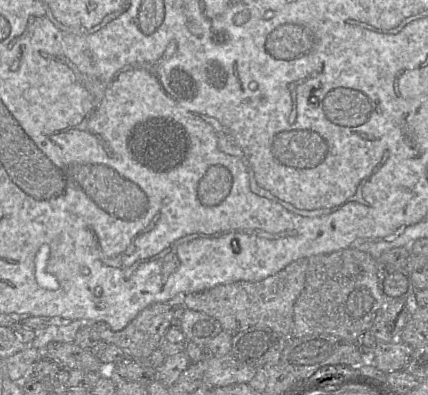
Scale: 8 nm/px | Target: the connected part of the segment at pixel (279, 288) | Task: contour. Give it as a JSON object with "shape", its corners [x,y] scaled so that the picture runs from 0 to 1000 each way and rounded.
{"shape":[[[696,656],[607,711],[554,711],[425,749],[432,780],[502,805],[521,835],[551,846],[591,823],[621,823],[666,853],[682,851],[685,780],[708,734],[720,656]]]}

